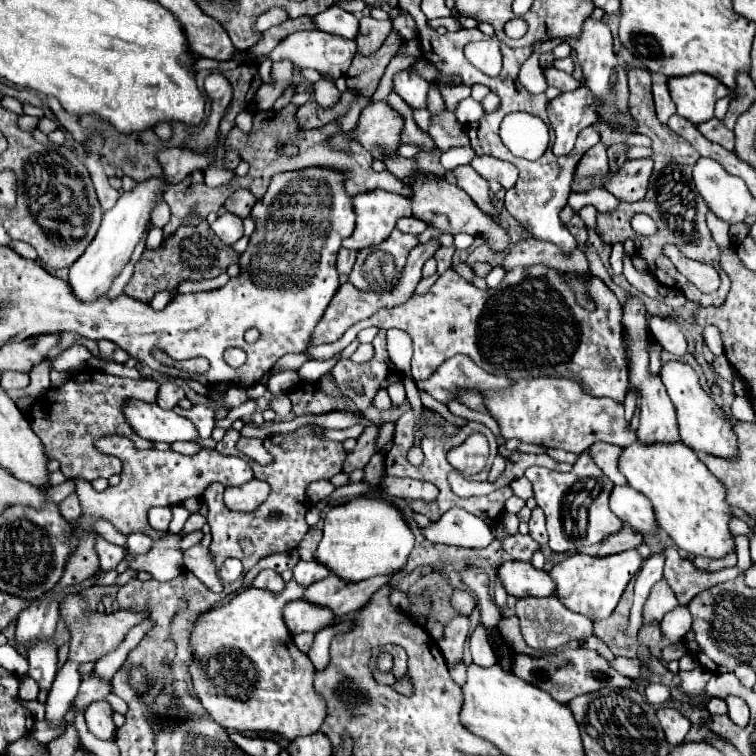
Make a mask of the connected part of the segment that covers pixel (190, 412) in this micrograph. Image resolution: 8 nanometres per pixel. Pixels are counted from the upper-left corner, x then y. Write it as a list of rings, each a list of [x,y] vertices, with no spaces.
[[[194,403],[190,409],[178,411],[178,413],[188,417],[196,425],[196,429],[198,429],[202,439],[210,437],[212,429],[214,429],[214,413],[216,413],[212,403]]]

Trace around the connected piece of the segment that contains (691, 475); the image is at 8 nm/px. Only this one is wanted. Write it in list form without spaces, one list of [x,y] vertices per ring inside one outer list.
[[[632,443],[630,447],[624,447],[618,467],[628,479],[628,485],[652,501],[660,527],[680,549],[694,557],[708,559],[722,559],[736,551],[734,535],[728,527],[734,513],[726,501],[726,487],[708,471],[690,447],[684,443],[648,447]]]

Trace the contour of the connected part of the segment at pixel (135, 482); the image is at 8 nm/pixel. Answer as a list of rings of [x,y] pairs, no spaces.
[[[108,435],[98,439],[98,449],[104,455],[114,455],[122,461],[122,473],[120,483],[116,487],[108,487],[102,493],[96,493],[90,483],[84,483],[82,479],[76,481],[76,493],[80,497],[80,505],[84,511],[84,517],[76,525],[76,537],[82,537],[86,531],[92,531],[92,521],[96,519],[108,519],[112,525],[116,525],[124,535],[130,535],[134,531],[142,531],[154,539],[160,539],[160,533],[148,525],[148,509],[156,505],[180,505],[188,497],[200,497],[206,489],[206,485],[222,483],[224,487],[230,485],[242,485],[252,479],[250,463],[240,457],[224,457],[216,449],[202,449],[200,453],[186,457],[176,451],[138,451],[130,439],[124,435]]]

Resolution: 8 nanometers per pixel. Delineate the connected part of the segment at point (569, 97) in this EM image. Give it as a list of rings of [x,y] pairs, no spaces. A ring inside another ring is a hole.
[[[580,87],[572,93],[564,93],[552,99],[548,105],[548,119],[556,133],[552,149],[560,157],[572,151],[578,133],[584,127],[594,125],[600,115],[596,111],[596,99],[590,89]]]

